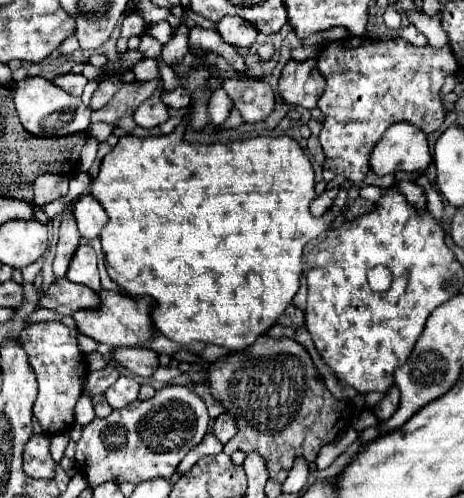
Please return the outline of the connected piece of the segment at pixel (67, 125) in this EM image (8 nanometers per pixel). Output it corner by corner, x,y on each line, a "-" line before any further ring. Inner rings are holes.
29,76
15,84
15,108
19,114
19,120
23,128
33,136
69,136
77,132
85,132
89,122
89,108
81,102
81,98
75,98
67,94
65,90
53,86
53,82
41,78
41,76

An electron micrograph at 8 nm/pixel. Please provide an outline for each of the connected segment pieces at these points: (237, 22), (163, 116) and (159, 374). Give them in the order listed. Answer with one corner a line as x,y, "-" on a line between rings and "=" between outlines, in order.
239,16
221,18
217,24
217,32
221,34
223,42
227,42
231,46
239,46
239,48
251,48
257,38
255,26
241,20
=
155,92
151,98
147,98
133,114
133,120
137,126
141,128
155,128
163,122
169,120
169,112
165,108
165,104
159,98
159,92
=
159,368
153,378
159,380
159,382
163,382
163,384
169,384
177,376
181,376
181,370
179,368

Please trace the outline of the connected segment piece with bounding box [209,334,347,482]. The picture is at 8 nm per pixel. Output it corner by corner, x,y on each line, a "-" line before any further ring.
267,334
259,336
257,342
241,352
231,352
229,356
213,362
209,366
209,382
213,396
225,406
225,410
237,420
237,434
233,440
225,444
225,454
233,454
241,450
245,454
257,452
267,460
269,478
277,482
285,482
293,462
297,456
303,456
307,462
315,462
321,446
331,442
337,434
335,428
343,418
345,402
331,396
325,384
319,380
319,372
303,346
289,346
289,338
267,338

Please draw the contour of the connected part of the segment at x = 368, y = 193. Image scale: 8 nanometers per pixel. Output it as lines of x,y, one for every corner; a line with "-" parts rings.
363,184
363,188
361,188
361,192
359,192
359,196
361,196
361,198
371,200
373,204
377,204
377,202
379,202
381,194
383,194
383,190
381,190
381,188
377,188
377,186
365,186
365,184

